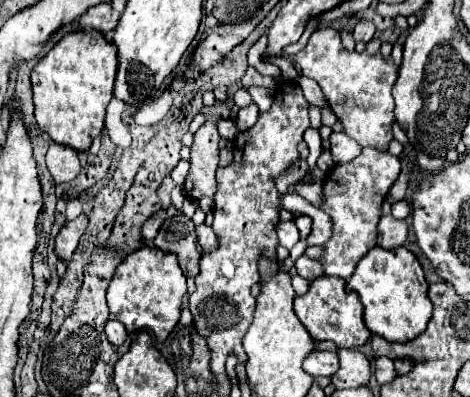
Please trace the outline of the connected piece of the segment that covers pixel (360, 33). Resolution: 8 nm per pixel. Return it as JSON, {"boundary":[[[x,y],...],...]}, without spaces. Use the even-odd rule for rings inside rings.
{"boundary":[[[360,20],[360,22],[354,26],[354,30],[352,30],[354,40],[356,40],[356,42],[364,42],[364,44],[372,40],[374,32],[376,32],[376,26],[374,26],[370,20]]]}

